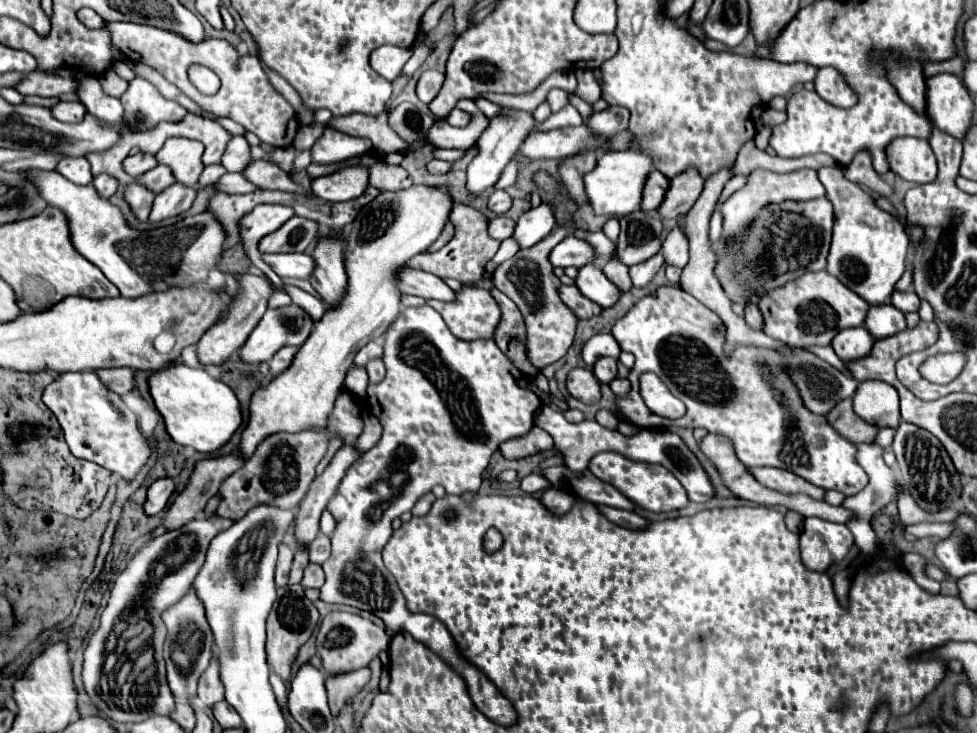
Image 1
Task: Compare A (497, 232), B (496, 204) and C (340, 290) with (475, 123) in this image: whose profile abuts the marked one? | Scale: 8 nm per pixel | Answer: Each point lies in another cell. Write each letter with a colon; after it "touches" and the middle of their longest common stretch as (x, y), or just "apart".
A: apart
B: apart
C: apart

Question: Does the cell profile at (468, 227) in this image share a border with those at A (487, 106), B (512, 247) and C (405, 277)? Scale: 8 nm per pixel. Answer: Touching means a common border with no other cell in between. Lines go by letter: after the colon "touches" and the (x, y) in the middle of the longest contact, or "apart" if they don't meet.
A: apart
B: touches (493, 257)
C: touches (424, 271)

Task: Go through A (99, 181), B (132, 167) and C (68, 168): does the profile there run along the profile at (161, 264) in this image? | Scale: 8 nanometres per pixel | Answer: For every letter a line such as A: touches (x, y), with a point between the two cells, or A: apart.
A: touches (98, 192)
B: apart
C: touches (70, 180)

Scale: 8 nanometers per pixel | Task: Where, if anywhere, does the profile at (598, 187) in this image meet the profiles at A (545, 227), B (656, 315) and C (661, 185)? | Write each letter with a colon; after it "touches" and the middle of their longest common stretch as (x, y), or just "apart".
A: apart
B: apart
C: touches (644, 186)

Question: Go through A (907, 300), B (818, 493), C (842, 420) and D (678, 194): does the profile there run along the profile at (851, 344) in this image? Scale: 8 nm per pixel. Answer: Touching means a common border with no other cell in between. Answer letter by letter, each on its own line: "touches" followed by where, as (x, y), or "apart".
A: apart
B: apart
C: apart
D: apart

